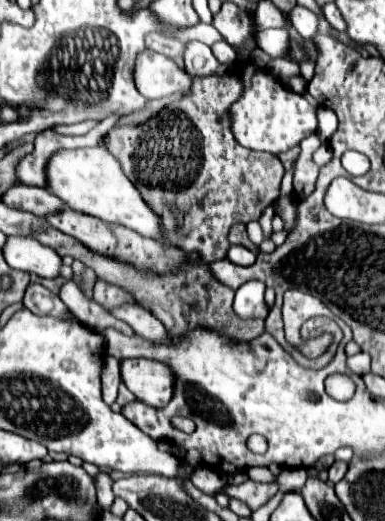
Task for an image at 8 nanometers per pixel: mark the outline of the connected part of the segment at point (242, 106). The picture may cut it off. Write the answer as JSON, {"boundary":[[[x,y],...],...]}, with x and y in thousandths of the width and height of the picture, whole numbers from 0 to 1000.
{"boundary":[[[652,117],[626,132],[636,175],[631,186],[600,205],[600,244],[616,274],[642,286],[694,290],[709,298],[745,294],[756,282],[777,278],[782,267],[823,251],[823,209],[787,182],[735,167],[725,152],[704,148],[688,132],[662,129]]]}

